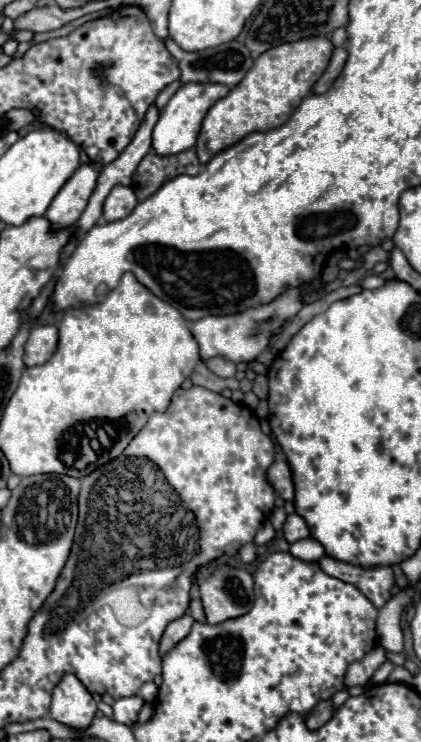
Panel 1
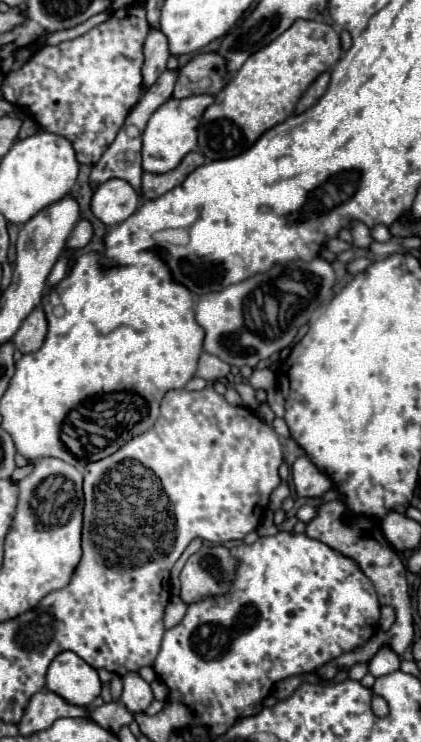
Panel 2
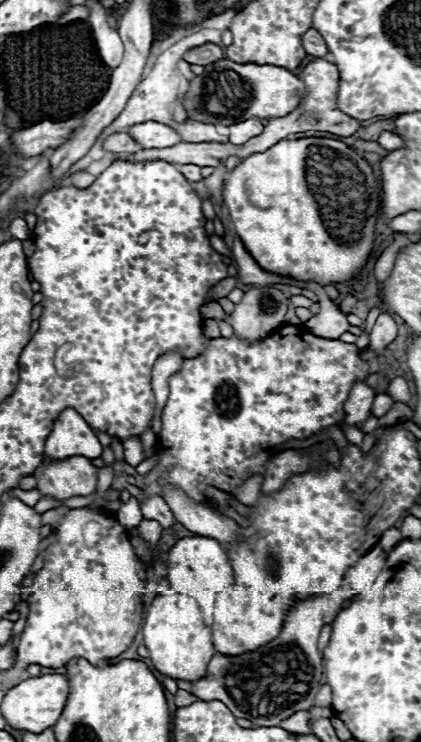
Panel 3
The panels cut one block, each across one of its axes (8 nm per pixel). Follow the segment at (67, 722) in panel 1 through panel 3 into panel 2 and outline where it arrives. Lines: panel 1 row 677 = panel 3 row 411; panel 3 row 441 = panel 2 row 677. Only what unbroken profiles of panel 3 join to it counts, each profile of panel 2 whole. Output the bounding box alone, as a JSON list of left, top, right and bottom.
[46,652,100,704]

